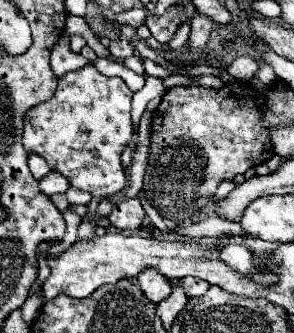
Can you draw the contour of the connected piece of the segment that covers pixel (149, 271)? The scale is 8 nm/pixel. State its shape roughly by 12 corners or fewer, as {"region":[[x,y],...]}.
{"region":[[155,268],[139,272],[143,294],[157,304],[171,292],[171,282]]}

